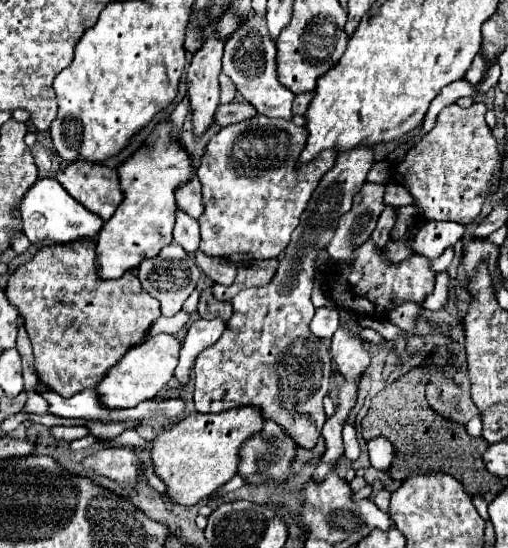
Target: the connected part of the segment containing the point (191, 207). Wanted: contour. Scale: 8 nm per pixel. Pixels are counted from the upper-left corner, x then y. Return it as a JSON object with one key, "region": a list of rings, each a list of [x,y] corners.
{"region":[[[193,173],[193,177],[185,183],[185,185],[179,185],[175,189],[175,199],[177,199],[177,205],[191,217],[199,217],[203,213],[203,201],[201,201],[201,183],[197,179],[197,175]]]}

